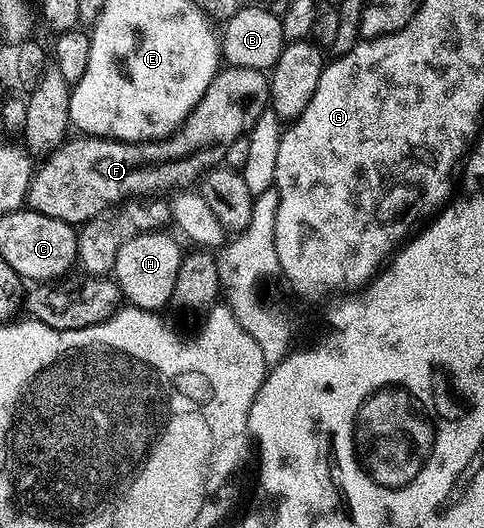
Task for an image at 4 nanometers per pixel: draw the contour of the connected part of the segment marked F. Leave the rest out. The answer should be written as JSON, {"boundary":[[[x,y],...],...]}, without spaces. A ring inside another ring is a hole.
{"boundary":[[[247,67],[222,68],[211,79],[207,91],[203,91],[203,99],[195,103],[185,122],[171,137],[159,141],[139,142],[116,141],[110,137],[88,135],[74,136],[74,141],[73,138],[66,139],[54,153],[50,153],[36,166],[25,196],[28,208],[40,215],[65,220],[71,226],[81,227],[93,217],[104,214],[110,207],[130,198],[156,198],[158,195],[188,190],[196,186],[199,179],[214,168],[213,153],[220,154],[231,143],[235,143],[235,139],[246,136],[259,119],[259,115],[267,112],[268,105],[269,78],[262,70]]]}

